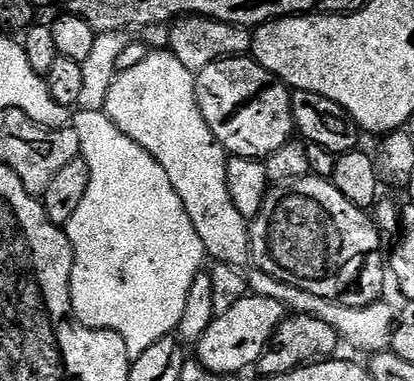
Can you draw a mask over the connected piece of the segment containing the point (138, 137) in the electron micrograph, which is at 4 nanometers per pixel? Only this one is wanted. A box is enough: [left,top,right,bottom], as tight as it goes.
[104,50,397,354]

